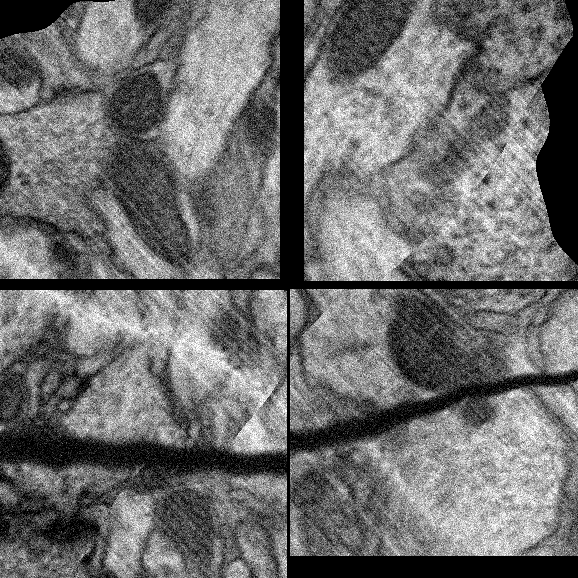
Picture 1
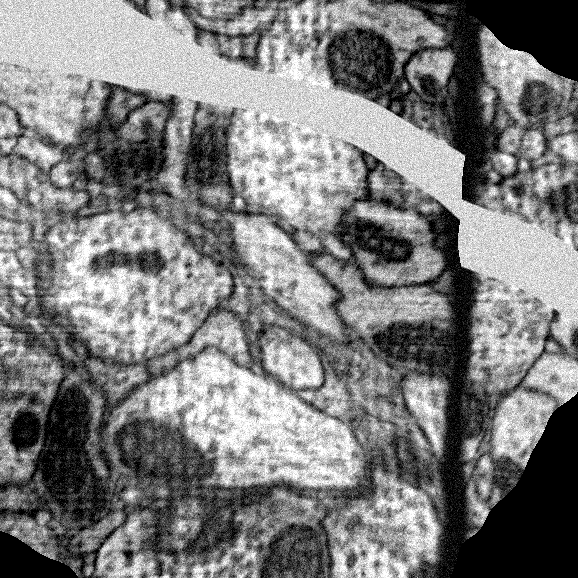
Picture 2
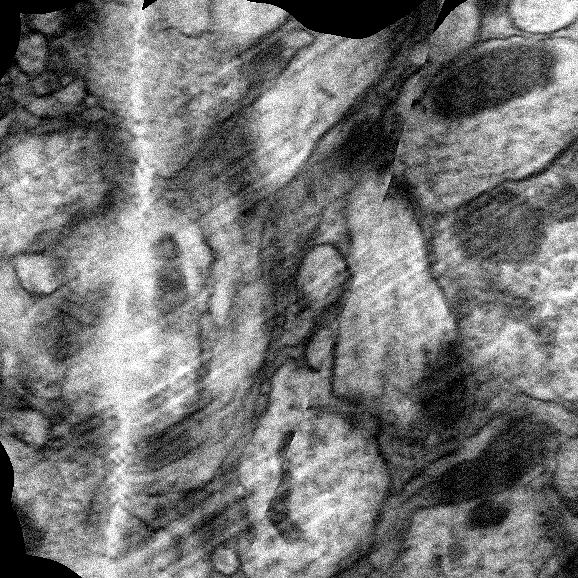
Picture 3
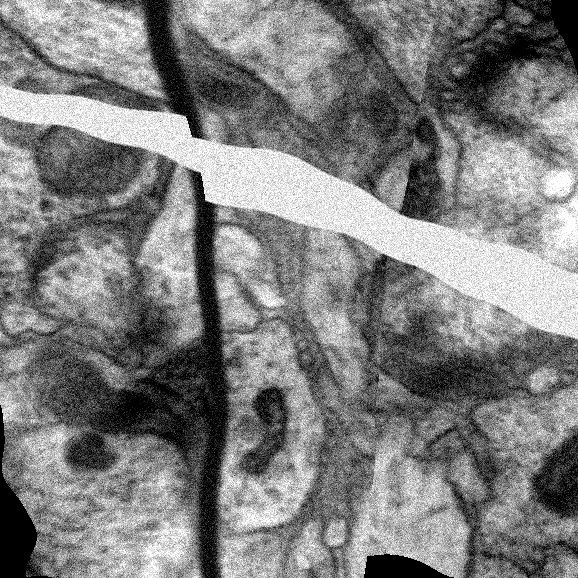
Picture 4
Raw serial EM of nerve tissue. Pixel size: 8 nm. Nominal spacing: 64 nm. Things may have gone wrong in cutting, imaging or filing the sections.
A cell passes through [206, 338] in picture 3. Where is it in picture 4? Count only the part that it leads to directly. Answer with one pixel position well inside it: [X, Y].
[361, 315]

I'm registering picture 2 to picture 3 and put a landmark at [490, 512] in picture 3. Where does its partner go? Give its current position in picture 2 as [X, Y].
[26, 440]

